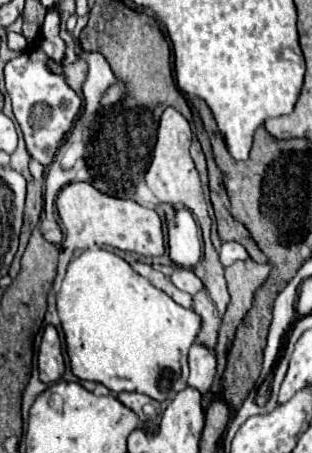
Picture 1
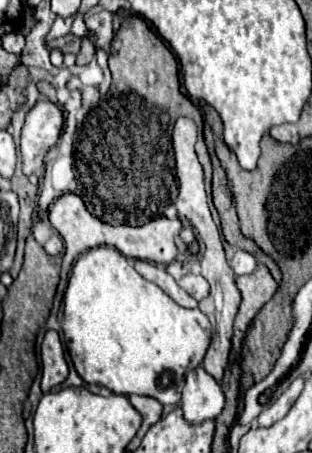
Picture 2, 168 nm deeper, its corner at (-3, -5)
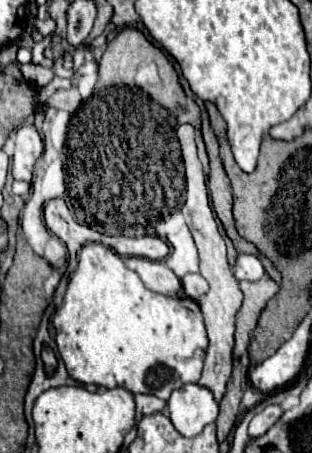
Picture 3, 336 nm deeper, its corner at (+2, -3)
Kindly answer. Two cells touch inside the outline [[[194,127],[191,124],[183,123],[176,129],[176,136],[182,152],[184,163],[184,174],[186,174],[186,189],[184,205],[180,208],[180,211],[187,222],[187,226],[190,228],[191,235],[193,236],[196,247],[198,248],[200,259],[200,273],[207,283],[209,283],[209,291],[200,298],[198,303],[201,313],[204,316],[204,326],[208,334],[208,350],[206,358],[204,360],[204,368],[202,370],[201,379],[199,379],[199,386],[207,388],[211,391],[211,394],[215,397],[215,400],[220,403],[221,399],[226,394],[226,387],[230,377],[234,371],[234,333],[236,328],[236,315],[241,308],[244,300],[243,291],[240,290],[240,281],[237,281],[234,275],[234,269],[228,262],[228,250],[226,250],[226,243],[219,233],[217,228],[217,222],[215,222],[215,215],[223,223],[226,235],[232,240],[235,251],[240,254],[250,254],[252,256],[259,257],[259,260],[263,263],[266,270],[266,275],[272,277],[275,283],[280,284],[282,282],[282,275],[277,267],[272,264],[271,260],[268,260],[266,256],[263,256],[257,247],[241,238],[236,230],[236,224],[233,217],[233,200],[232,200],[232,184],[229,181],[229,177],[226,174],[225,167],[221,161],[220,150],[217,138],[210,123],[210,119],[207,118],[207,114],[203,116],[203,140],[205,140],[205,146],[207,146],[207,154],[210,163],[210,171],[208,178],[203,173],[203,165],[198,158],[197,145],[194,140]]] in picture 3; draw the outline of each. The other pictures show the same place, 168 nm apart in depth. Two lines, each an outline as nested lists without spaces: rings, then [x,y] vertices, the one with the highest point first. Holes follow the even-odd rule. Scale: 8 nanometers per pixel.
[[[207,114],[203,116],[203,140],[207,146],[207,154],[210,163],[210,171],[208,174],[208,192],[210,193],[210,203],[214,213],[217,215],[221,223],[223,223],[226,235],[232,240],[235,251],[240,254],[250,254],[259,257],[266,270],[266,275],[272,277],[275,283],[282,282],[282,275],[277,267],[263,256],[257,247],[241,238],[236,230],[236,224],[233,217],[233,200],[232,200],[232,184],[226,174],[225,167],[221,161],[220,150],[217,138],[207,118]]]
[[[183,123],[176,129],[176,136],[182,152],[184,163],[184,174],[186,174],[186,189],[184,205],[180,211],[190,228],[196,247],[198,248],[200,259],[200,273],[207,283],[209,291],[200,298],[198,303],[201,313],[204,316],[204,326],[208,334],[208,350],[204,360],[199,386],[207,388],[220,403],[226,394],[226,387],[234,371],[234,333],[236,328],[236,315],[244,300],[243,291],[240,290],[240,281],[234,275],[234,269],[228,262],[228,250],[226,243],[219,233],[215,213],[210,203],[210,193],[208,192],[208,180],[203,173],[203,165],[198,158],[197,145],[194,140],[194,127],[191,124]]]

